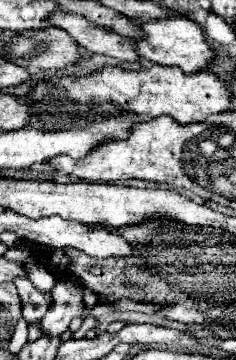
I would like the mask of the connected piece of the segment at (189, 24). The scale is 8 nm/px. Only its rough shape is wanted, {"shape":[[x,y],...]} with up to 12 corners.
{"shape":[[186,16],[140,22],[140,58],[202,70],[214,56]]}

